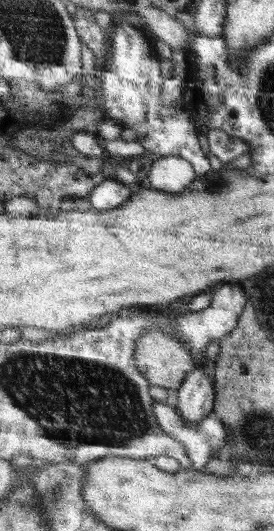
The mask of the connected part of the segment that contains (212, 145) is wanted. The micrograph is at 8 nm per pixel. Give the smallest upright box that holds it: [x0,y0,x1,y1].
[206,128,252,164]

